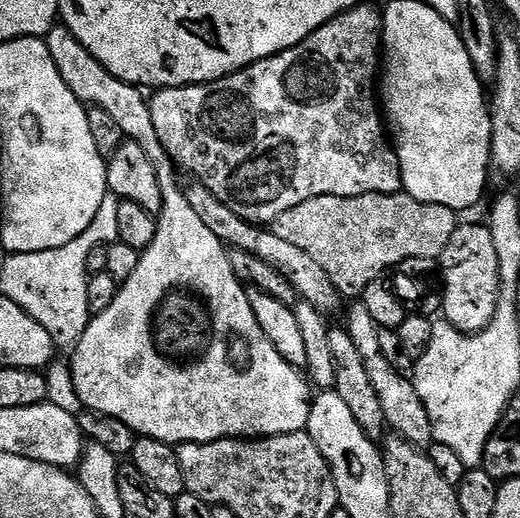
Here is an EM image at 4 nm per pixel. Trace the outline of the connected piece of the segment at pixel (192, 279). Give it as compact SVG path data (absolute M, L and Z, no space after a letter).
M54 25L45 41L67 88L82 104L106 110L126 139L142 147L154 165L161 187L161 210L154 241L141 252L135 274L118 287L115 302L111 302L103 314L90 319L85 333L72 349L74 386L82 405L88 411L111 414L111 418L127 422L138 437L150 436L174 446L306 431L311 385L298 369L283 362L283 358L279 358L279 350L267 342L255 318L255 310L251 310L246 285L237 280L235 270L231 270L226 245L215 238L207 226L203 226L199 214L191 210L191 202L187 202L184 191L180 187L177 189L178 169L155 131L144 91L115 78L65 25Z

